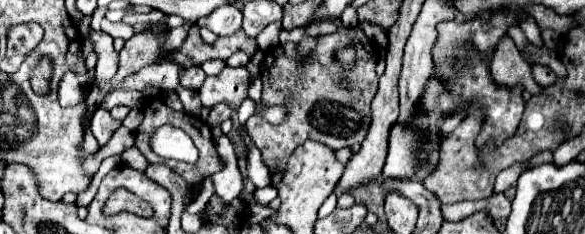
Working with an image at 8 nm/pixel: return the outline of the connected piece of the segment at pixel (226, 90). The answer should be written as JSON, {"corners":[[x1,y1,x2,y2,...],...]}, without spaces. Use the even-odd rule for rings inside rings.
{"corners":[[225,67,219,75,207,77,198,91,203,106,215,106,227,103,232,109,238,109,247,99,247,89,251,83,251,73,247,67,231,69]]}

